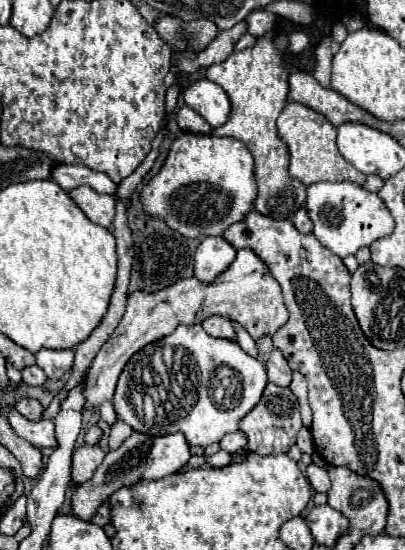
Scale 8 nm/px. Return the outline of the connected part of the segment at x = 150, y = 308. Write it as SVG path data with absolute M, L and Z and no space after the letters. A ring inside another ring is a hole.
M240 249L234 263L212 283L202 283L196 277L188 277L154 293L134 291L128 295L124 317L88 369L88 389L84 389L86 407L98 407L102 401L114 397L118 377L136 351L170 335L178 325L196 325L210 315L220 315L240 323L256 341L262 337L272 337L288 321L282 289L270 275L266 263L252 249Z

